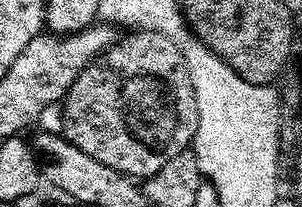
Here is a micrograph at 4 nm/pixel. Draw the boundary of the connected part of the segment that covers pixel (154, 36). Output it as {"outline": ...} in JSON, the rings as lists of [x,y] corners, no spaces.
{"outline":[[[137,29],[126,33],[129,34],[126,37],[118,36],[104,53],[97,54],[71,83],[68,93],[63,98],[63,106],[65,105],[63,135],[72,145],[79,147],[79,151],[87,151],[87,155],[91,155],[91,159],[99,159],[99,163],[103,163],[120,173],[126,173],[131,178],[144,179],[155,175],[168,161],[175,159],[175,155],[179,155],[184,149],[192,146],[193,136],[197,134],[197,100],[191,83],[191,75],[187,71],[187,63],[183,59],[180,46],[176,42],[155,30]]]}

